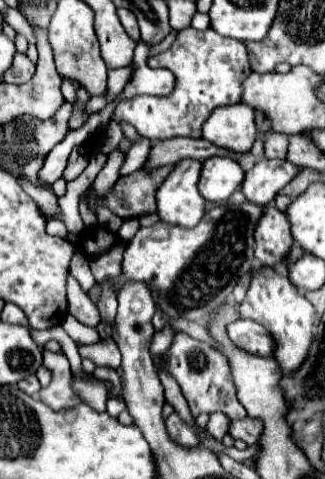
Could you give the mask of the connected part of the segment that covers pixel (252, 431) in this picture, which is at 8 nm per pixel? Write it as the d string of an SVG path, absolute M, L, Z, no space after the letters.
M238 419L230 423L228 433L232 435L232 439L242 439L248 445L254 445L262 433L262 425L256 419Z

